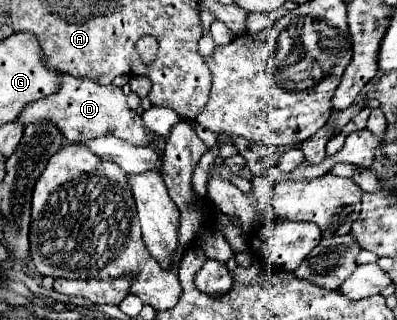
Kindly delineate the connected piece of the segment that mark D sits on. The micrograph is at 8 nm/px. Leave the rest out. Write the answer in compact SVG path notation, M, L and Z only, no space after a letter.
M62 75L62 87L56 93L26 105L26 109L22 111L18 121L22 125L52 121L70 143L84 143L92 137L114 135L114 137L124 139L132 145L146 147L156 137L152 131L148 131L144 127L142 117L128 107L126 95L122 93L120 87L98 85L92 79L80 79L80 77L74 77L74 75Z

